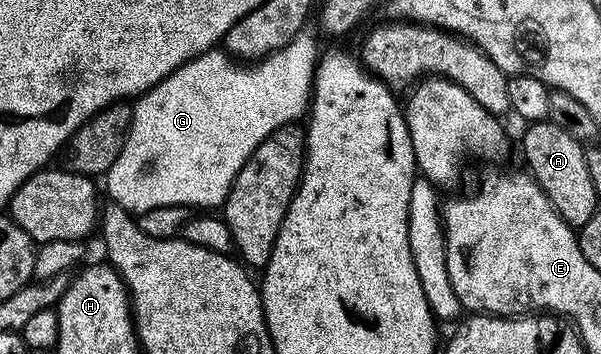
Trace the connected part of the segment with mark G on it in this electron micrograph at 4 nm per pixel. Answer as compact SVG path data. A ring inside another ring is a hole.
M301 33L273 55L245 65L223 49L203 51L131 104L132 120L122 153L106 176L108 199L122 210L139 213L162 205L189 209L216 209L228 199L230 189L246 161L270 133L303 120L310 107L316 77L316 43Z

